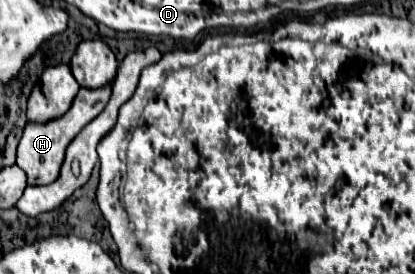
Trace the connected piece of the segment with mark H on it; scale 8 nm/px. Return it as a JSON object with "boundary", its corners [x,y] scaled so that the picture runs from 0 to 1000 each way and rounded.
{"boundary":[[[251,310],[251,318],[236,318],[236,325],[198,318],[188,332],[183,361],[178,361],[173,391],[149,427],[125,434],[116,449],[82,449],[82,442],[63,449],[48,529],[43,529],[43,588],[39,588],[39,602],[63,624],[67,675],[116,675],[140,646],[164,522],[183,500],[183,485],[202,456],[212,456],[255,391],[260,361],[265,361],[265,310]]]}

